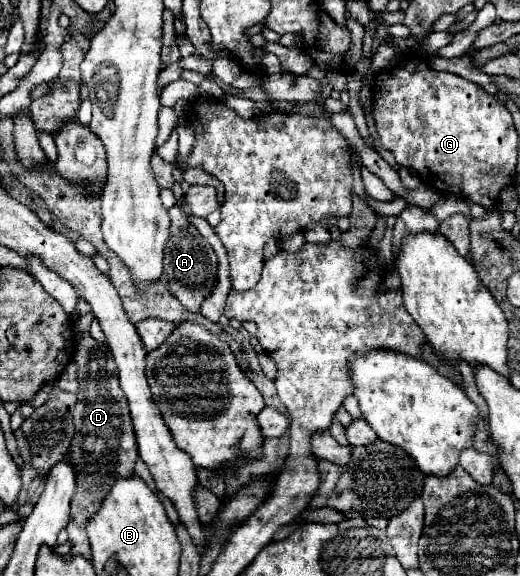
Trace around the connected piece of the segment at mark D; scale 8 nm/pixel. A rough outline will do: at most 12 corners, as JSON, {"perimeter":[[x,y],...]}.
{"perimeter":[[78,316],[70,556],[86,520],[130,476],[136,434],[118,368]]}

